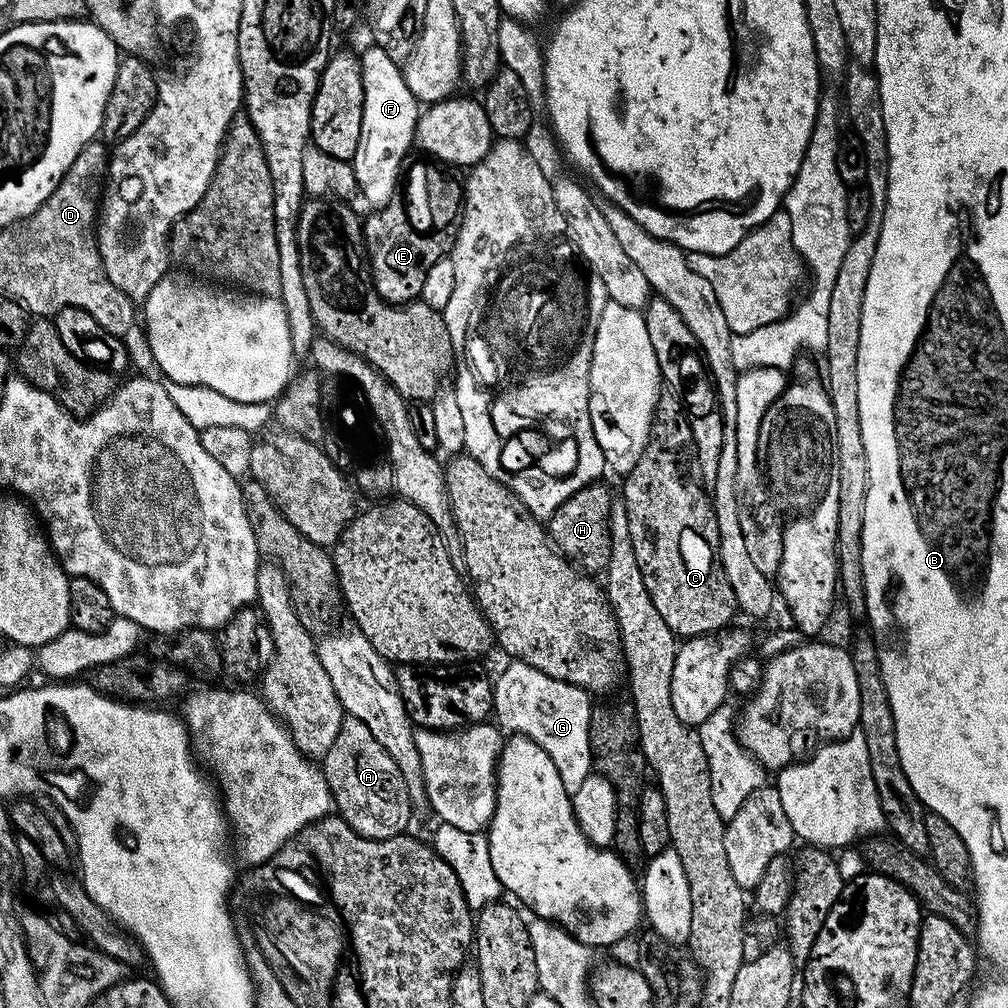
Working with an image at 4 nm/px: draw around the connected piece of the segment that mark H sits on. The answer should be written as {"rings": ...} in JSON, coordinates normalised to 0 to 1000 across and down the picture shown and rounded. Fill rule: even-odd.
{"rings":[[[590,478],[577,483],[557,499],[544,514],[544,529],[547,539],[557,551],[585,569],[600,566],[605,556],[606,532],[604,510],[609,492],[597,478]]]}

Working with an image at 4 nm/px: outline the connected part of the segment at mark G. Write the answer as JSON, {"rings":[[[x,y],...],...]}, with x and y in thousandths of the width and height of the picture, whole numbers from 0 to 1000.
{"rings":[[[509,654],[490,675],[490,714],[501,727],[525,730],[554,760],[558,780],[569,787],[583,770],[588,769],[585,744],[585,712],[589,701],[580,684],[558,677],[549,671],[538,669],[520,655]]]}

